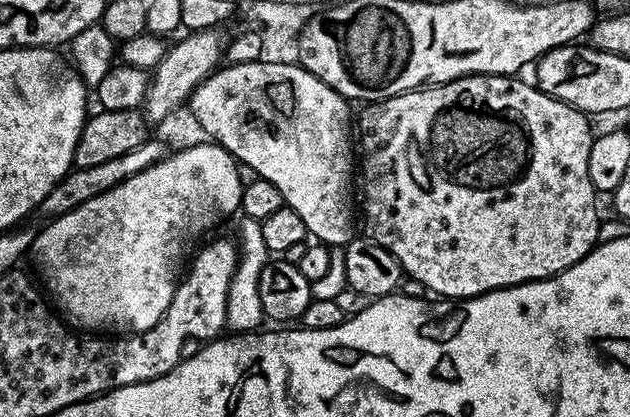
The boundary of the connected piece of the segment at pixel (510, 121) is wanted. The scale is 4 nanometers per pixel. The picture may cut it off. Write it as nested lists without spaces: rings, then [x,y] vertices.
[[[469,74],[465,78],[456,78],[454,82],[442,82],[440,84],[429,84],[424,88],[408,90],[406,94],[400,94],[394,98],[387,98],[383,102],[375,102],[364,107],[361,114],[361,150],[359,146],[359,178],[365,181],[365,226],[368,237],[373,239],[375,244],[387,248],[395,260],[399,260],[402,271],[409,274],[421,286],[426,286],[430,290],[428,293],[433,296],[440,296],[445,300],[460,300],[462,298],[478,298],[481,294],[486,294],[492,290],[502,290],[505,286],[518,286],[524,282],[537,282],[541,278],[551,278],[553,275],[571,268],[583,256],[587,256],[589,251],[599,242],[599,217],[597,218],[597,198],[599,191],[593,187],[591,176],[587,172],[587,160],[591,160],[591,144],[595,137],[595,130],[589,127],[590,119],[582,110],[576,110],[574,106],[569,106],[565,102],[555,100],[549,94],[543,93],[536,85],[528,86],[525,82],[520,82],[520,77],[508,74]]]

